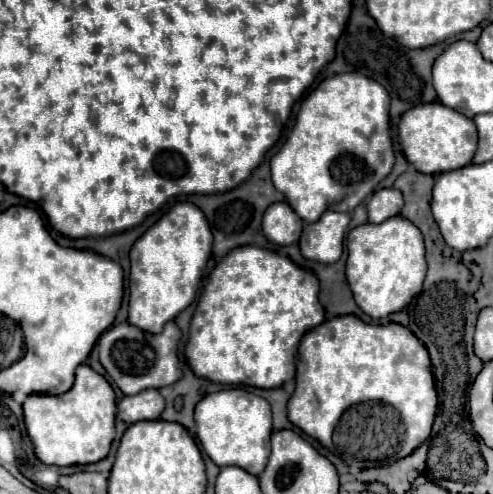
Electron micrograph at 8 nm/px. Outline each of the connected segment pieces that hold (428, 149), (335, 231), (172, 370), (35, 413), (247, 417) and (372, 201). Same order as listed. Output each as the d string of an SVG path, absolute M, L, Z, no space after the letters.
M441 102L421 104L407 110L401 116L397 136L407 162L411 162L415 170L423 174L441 174L463 168L471 162L477 148L477 128L473 120L461 116L453 108L445 108Z
M325 212L315 224L305 224L299 248L303 258L333 264L343 254L343 240L349 226L349 216L343 212Z
M123 322L109 328L99 338L99 360L111 380L119 386L125 396L133 396L147 388L163 388L171 386L181 378L179 358L177 358L177 344L181 338L181 330L175 322L165 324L161 334L147 334L131 324Z
M91 366L77 368L75 384L61 396L31 394L23 402L23 420L37 460L53 466L93 464L109 454L115 434L115 392Z
M233 388L205 396L195 406L197 438L207 456L221 466L239 466L245 472L259 476L265 470L271 448L271 406L265 398L247 390Z
M381 188L375 190L367 202L367 212L369 212L369 222L381 224L387 218L393 218L401 212L403 208L403 196L395 188Z

